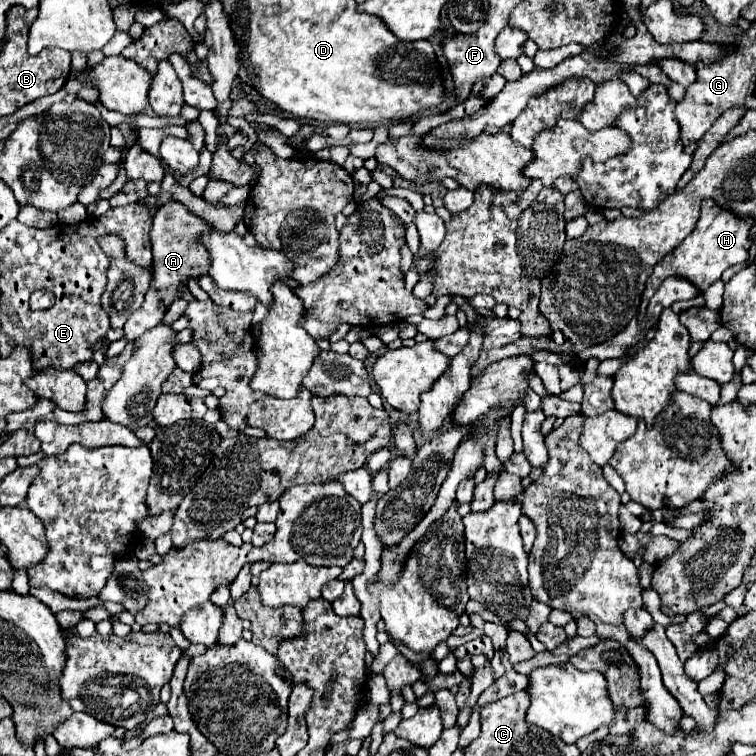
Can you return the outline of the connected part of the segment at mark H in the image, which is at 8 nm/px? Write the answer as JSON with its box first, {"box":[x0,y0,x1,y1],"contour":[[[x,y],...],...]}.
{"box":[639,199,753,319],"contour":[[[713,199],[703,201],[701,205],[701,215],[699,221],[695,225],[695,229],[671,251],[667,253],[653,269],[651,277],[645,283],[645,291],[643,291],[643,299],[641,299],[641,307],[639,307],[639,315],[643,319],[645,315],[645,307],[649,305],[649,299],[653,297],[653,293],[657,291],[657,285],[661,285],[663,279],[677,275],[677,277],[685,277],[689,279],[693,285],[697,285],[697,289],[707,289],[711,283],[715,283],[721,273],[737,263],[747,261],[749,257],[749,231],[753,227],[753,219],[751,217],[737,217],[735,213],[719,207]]]}

